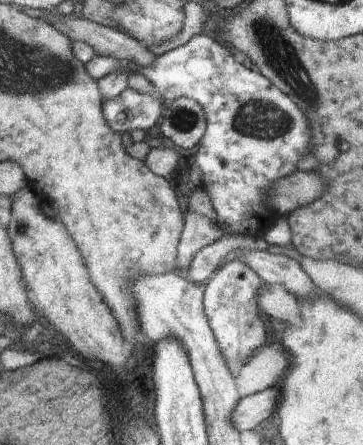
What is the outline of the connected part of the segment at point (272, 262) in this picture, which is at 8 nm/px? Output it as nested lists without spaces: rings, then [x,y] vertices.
[[[253,250],[247,251],[245,255],[240,255],[238,251],[237,257],[260,274],[265,283],[283,285],[285,291],[296,299],[311,297],[317,291],[317,287],[303,273],[298,262],[287,256],[271,254],[267,250]]]

